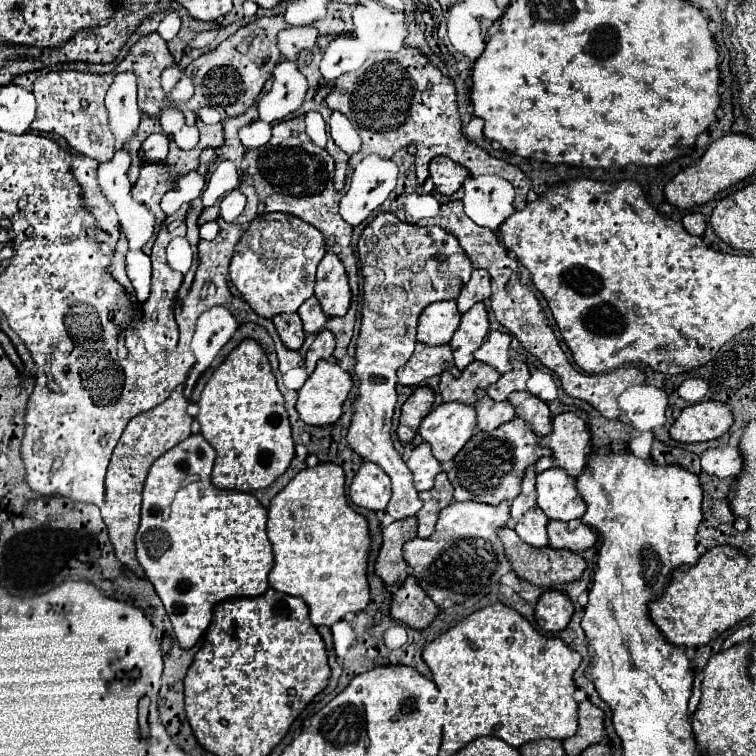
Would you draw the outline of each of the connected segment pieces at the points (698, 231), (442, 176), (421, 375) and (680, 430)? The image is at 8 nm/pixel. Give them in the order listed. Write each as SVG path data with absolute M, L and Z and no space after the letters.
M690 212L690 214L686 214L686 216L682 218L682 224L684 224L686 232L690 232L690 234L694 234L694 236L702 236L704 230L706 230L706 220L704 220L704 216L702 216L700 212Z
M438 156L430 162L430 178L434 180L434 188L440 194L450 196L464 184L464 180L468 178L468 170L450 158Z
M418 342L410 360L398 368L398 382L404 386L420 386L422 380L444 372L444 368L450 362L452 362L452 350L448 344L426 346Z
M706 400L684 408L670 426L670 436L676 442L708 442L726 434L732 424L734 416L728 404Z

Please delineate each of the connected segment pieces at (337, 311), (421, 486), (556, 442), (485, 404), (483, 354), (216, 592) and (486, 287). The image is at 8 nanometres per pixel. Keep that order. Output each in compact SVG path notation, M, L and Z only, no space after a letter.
M326 252L326 256L318 264L316 274L316 298L320 300L326 316L344 316L350 308L350 284L344 270L344 264L334 252Z
M422 442L418 448L412 450L410 460L406 462L408 468L414 474L414 486L422 492L422 490L430 490L434 486L434 478L436 474L442 472L442 464L434 458L430 444Z
M564 412L552 420L554 432L540 438L542 446L554 450L554 466L564 468L570 476L580 476L586 468L586 458L590 454L590 428L574 412Z
M478 390L476 392L478 400L474 404L476 412L478 412L478 428L484 432L492 432L494 428L498 428L500 424L510 422L512 418L516 418L514 406L504 400L504 402L494 402L486 390Z
M490 330L482 342L482 346L474 352L474 358L494 366L500 374L510 372L512 362L508 356L508 348L510 348L510 334L506 332L494 332Z
M192 434L160 456L146 478L142 500L142 522L136 534L136 556L154 584L166 612L172 620L174 634L182 648L192 648L212 620L212 608L230 598L256 598L268 590L268 572L274 566L272 544L266 536L268 510L248 492L218 490L210 482L216 452L202 438Z
M474 270L470 282L462 288L458 296L458 310L464 314L468 308L472 308L476 302L482 302L490 298L490 274L486 270Z

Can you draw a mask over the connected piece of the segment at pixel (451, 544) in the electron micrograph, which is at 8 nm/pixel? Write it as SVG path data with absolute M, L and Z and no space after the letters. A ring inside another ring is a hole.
M454 502L440 512L436 532L430 538L414 538L404 544L404 560L412 568L412 576L436 602L436 606L442 606L446 600L462 604L470 596L498 592L500 578L512 570L504 544L498 538L498 530L504 528L508 520L508 502L500 502L498 506Z

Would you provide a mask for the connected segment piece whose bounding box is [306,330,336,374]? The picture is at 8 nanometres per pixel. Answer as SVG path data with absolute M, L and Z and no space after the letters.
M330 330L318 332L316 340L312 342L310 350L306 352L306 370L308 370L308 374L314 372L318 360L328 360L328 358L332 358L334 344L336 344L336 342L334 342L334 336L332 336Z

